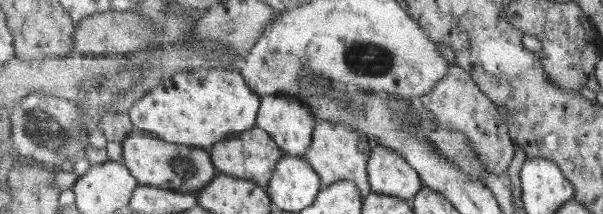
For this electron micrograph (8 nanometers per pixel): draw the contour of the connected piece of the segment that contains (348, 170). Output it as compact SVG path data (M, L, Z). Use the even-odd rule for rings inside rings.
M319 119L315 126L312 146L303 157L311 162L315 171L322 177L323 187L333 185L337 181L351 180L357 182L363 197L367 197L372 192L368 165L373 146L368 135L361 130L355 130L351 124Z

